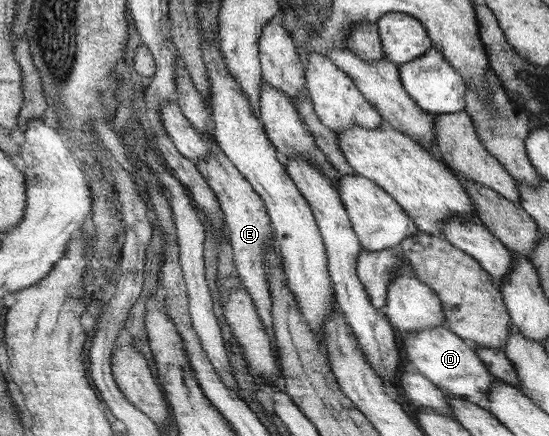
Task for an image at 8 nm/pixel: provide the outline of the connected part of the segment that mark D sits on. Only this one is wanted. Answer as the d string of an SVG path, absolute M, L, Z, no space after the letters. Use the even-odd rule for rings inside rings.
M447 325L411 332L406 340L403 339L403 344L409 364L436 383L447 395L468 399L489 409L490 389L498 377L491 373L473 344L459 337Z

